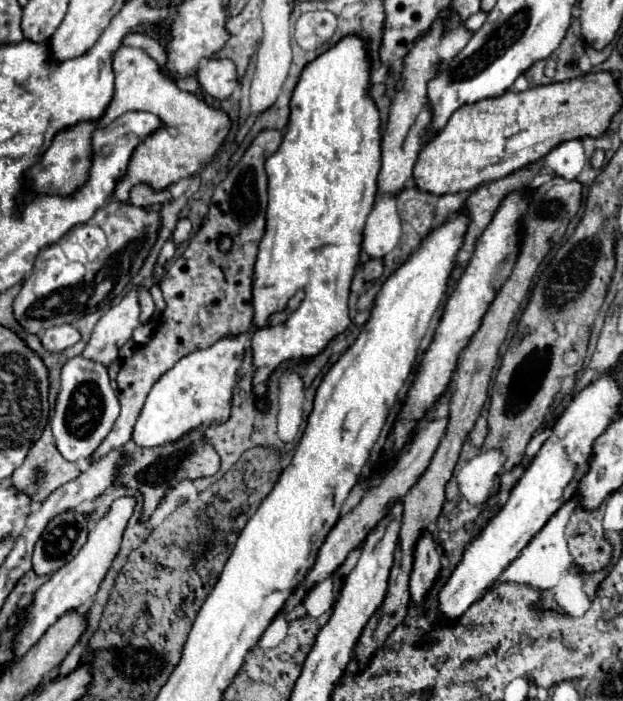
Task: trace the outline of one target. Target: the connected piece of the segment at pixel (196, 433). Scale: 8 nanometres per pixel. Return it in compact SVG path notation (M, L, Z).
M204 426L194 428L192 432L188 432L188 436L182 436L180 440L176 440L172 444L164 444L164 446L156 446L156 448L140 448L132 440L128 440L128 444L124 444L124 448L120 448L120 454L124 456L124 462L118 466L114 482L116 482L116 486L134 488L142 494L142 512L138 518L140 522L146 522L154 514L156 506L164 500L166 492L174 484L178 484L182 480L196 480L196 478L212 476L220 468L220 456L212 448L212 444L208 444Z

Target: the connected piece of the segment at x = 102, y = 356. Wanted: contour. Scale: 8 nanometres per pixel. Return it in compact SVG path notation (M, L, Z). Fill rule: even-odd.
M134 286L116 306L112 306L96 324L92 338L82 352L86 358L98 360L104 366L110 366L118 358L118 350L124 342L130 340L132 330L140 326L140 304L138 304L140 286Z

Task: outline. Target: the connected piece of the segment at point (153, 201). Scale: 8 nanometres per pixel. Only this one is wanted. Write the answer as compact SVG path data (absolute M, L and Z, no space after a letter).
M138 184L132 188L130 192L130 204L132 206L142 206L142 208L152 208L152 206L160 206L160 204L166 204L170 202L172 196L168 190L162 190L162 192L154 192L150 186L146 184Z

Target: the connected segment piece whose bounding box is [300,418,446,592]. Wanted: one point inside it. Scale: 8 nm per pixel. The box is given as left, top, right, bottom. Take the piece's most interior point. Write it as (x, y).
(351, 529)

